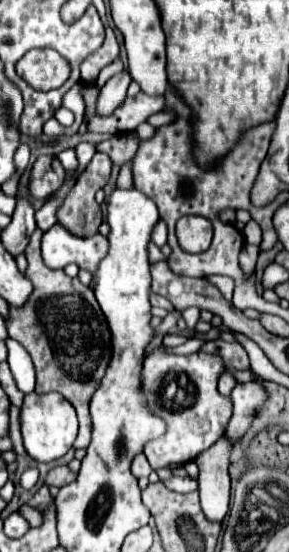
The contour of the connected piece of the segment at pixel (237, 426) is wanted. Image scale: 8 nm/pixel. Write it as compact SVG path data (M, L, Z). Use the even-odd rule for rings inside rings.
M238 383L232 391L234 401L234 415L230 419L230 425L226 429L226 435L234 437L234 441L240 441L240 437L250 427L250 421L254 417L254 411L264 405L266 391L260 387L260 383Z

